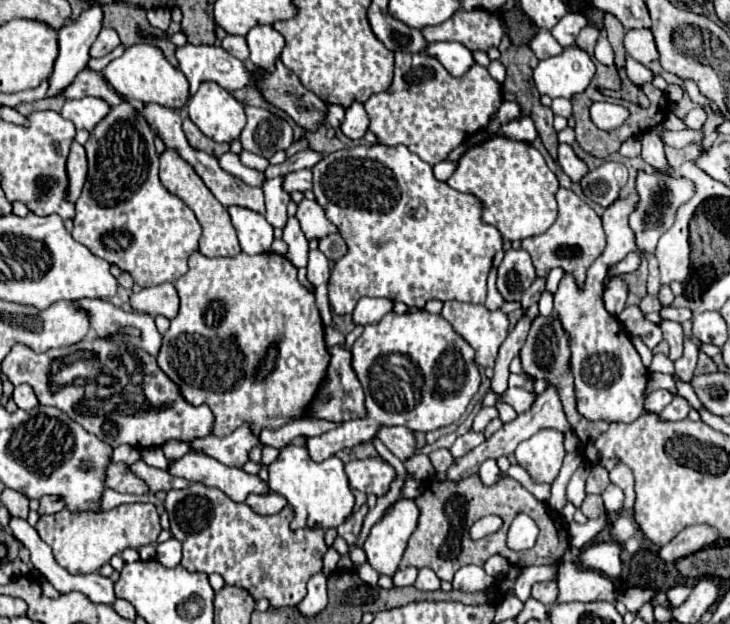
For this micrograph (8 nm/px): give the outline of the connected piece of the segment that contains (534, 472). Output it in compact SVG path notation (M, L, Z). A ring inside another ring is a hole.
M542 429L516 447L518 465L540 483L556 479L564 455L564 433L558 429Z

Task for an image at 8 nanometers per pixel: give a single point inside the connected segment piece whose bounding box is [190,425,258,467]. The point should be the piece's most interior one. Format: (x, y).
(233, 450)

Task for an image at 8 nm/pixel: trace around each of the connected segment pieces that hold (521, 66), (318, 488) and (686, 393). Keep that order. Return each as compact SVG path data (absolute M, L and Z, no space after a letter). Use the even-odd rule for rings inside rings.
M504 27L504 29L506 29L506 35L504 35L504 39L502 39L500 47L498 47L498 49L500 49L500 61L502 61L502 65L506 67L504 91L516 93L516 101L518 101L518 105L522 107L522 115L528 115L528 117L534 121L534 125L536 125L536 129L538 129L538 135L540 135L544 147L546 147L548 153L556 159L558 139L556 139L556 131L554 131L554 127L552 127L554 113L552 113L550 107L544 107L544 105L540 103L540 93L538 93L538 89L534 89L534 79L532 79L532 71L534 71L534 65L538 65L538 57L534 57L534 51L530 49L530 45L514 45L514 43L510 41L510 37L508 37L508 27Z
M286 445L278 459L268 465L268 485L274 493L280 493L288 499L288 503L294 507L294 521L292 529L300 529L306 525L320 525L324 529L338 527L346 521L346 517L352 513L354 507L354 495L348 485L348 477L344 473L344 463L340 457L328 457L322 463L312 461L306 447L300 445Z
M676 377L676 387L678 387L678 395L680 397L684 397L694 409L704 409L702 405L700 405L700 401L698 401L698 397L696 397L696 393L692 391L692 387L688 385L688 383L682 383L682 381L678 381L678 377Z

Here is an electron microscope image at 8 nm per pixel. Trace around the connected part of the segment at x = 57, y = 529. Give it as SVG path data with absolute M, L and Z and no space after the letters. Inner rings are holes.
M132 503L102 513L70 513L62 509L54 515L42 515L36 523L36 531L52 547L54 559L68 573L94 573L128 547L140 549L148 543L156 543L162 527L152 503Z

